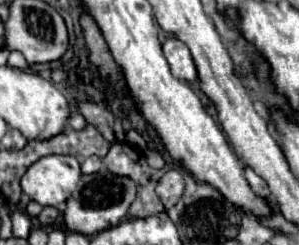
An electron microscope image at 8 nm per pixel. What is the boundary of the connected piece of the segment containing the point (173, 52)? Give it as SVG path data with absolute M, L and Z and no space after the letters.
M169 37L163 43L163 53L171 65L171 71L175 77L183 79L183 81L193 81L197 79L197 69L193 65L191 53L185 47L185 43L181 43L177 37Z

